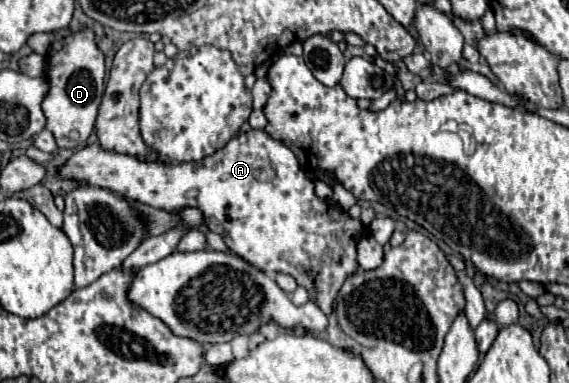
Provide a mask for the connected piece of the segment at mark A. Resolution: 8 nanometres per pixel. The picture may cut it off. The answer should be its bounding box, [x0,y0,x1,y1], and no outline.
[60,129,368,315]

